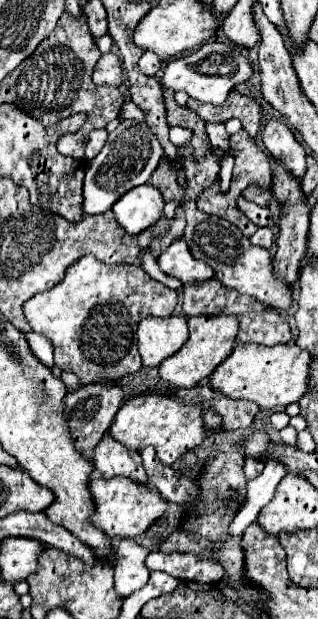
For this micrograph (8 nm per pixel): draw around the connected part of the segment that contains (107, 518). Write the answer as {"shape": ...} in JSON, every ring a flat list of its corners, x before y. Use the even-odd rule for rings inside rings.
{"shape":[[112,477,112,479,92,479,88,483,88,489,92,493,94,499,94,513,90,517,90,521,108,537,136,537,140,533,144,533,150,523,158,517,162,517,164,509,166,509,166,501,162,499,162,495,152,489,152,487,144,487,144,485,136,485,134,481,128,481,126,477]]}

